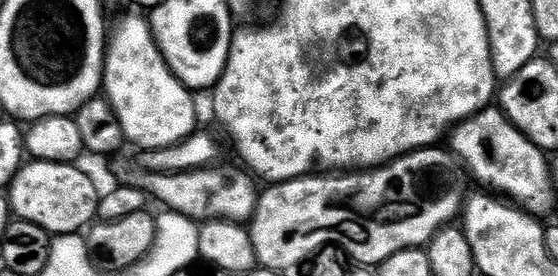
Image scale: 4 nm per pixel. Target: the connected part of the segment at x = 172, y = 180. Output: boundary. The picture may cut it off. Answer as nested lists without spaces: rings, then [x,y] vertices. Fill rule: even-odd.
[[[126,167],[120,168],[118,175],[122,178],[121,182],[141,188],[149,196],[154,197],[156,195],[162,201],[161,206],[163,208],[177,211],[180,215],[187,215],[188,218],[195,221],[209,221],[212,219],[246,221],[253,216],[254,208],[258,205],[259,192],[254,191],[255,180],[245,170],[242,170],[242,172],[199,169],[196,171],[179,171],[177,173],[137,170],[129,171]]]

